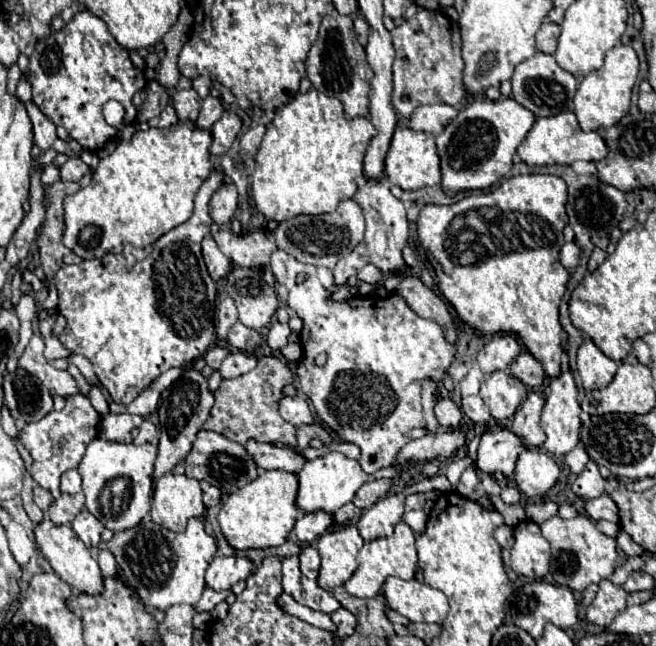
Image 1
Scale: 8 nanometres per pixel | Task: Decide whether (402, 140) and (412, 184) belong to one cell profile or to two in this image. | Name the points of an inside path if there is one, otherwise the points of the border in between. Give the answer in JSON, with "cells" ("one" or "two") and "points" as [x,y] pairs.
{"cells":"one","points":[[419,157]]}

